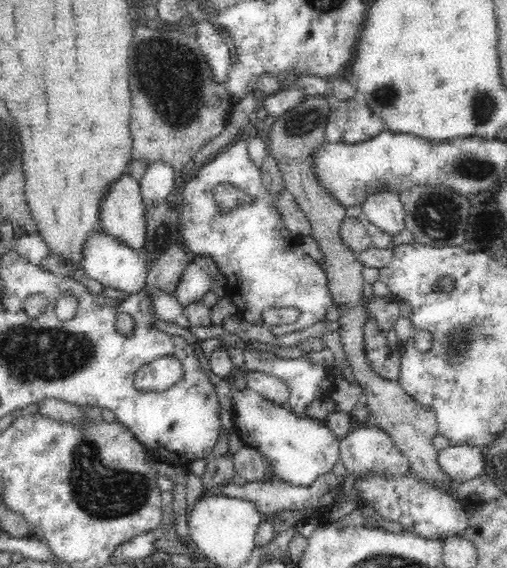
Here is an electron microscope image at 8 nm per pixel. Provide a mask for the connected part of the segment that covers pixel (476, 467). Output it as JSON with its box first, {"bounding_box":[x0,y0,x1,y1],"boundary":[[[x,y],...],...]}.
{"bounding_box":[437,444,484,483],"boundary":[[[462,444],[452,445],[438,452],[437,460],[442,472],[458,483],[484,475],[484,447]]]}

